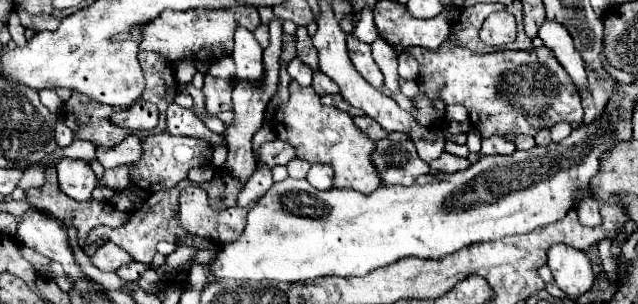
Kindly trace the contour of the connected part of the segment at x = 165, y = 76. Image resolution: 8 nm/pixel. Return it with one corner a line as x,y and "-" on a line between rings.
140,51
138,59
140,59
140,65
146,75
144,99
154,103
160,109
160,123
156,125
156,129
152,133
162,133
162,131
166,131
166,107
168,107
170,99
174,101
176,91
178,91
172,63
166,61
158,53
146,53
146,51

